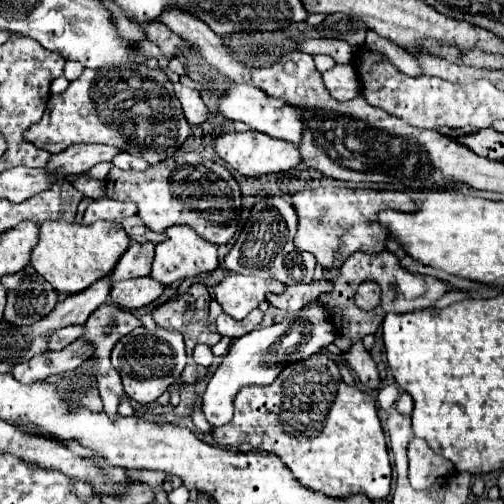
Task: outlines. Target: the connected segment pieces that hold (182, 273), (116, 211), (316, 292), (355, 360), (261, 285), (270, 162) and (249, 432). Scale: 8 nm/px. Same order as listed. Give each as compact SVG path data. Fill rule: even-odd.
M173 226L169 230L165 230L167 238L155 246L155 260L153 260L153 270L151 276L155 280L159 280L161 284L175 284L181 282L189 276L201 274L201 272L213 272L219 266L217 260L217 246L209 244L205 238L197 236L193 232L193 228L189 226Z
M99 198L93 200L85 214L83 214L83 224L93 224L97 220L111 220L111 222L121 222L127 216L137 214L137 204L133 202L121 202L121 200L111 200L111 198Z
M313 280L309 284L287 286L283 294L269 294L267 302L273 304L275 308L297 312L299 308L315 302L323 292L331 292L331 290L333 290L333 282L329 282L329 280Z
M355 340L347 352L343 352L343 358L349 362L349 366L357 372L359 380L367 388L377 388L379 386L379 374L377 366L369 354L369 350L363 346L363 340Z
M229 274L215 286L215 298L223 306L225 314L235 320L243 320L253 308L257 308L269 292L269 280L257 276Z
M257 130L223 134L215 140L215 150L233 170L237 170L243 176L285 172L285 170L291 170L303 162L299 156L299 148L295 144L289 144L287 140L277 140L273 136L265 136L263 132L257 132Z
M319 352L317 356L311 356L309 360L299 360L297 364L287 364L281 370L281 376L277 376L277 382L273 382L269 386L245 386L245 388L241 388L241 392L237 392L237 396L235 396L233 408L235 408L233 420L219 426L219 428L213 428L213 438L215 438L217 444L235 446L239 452L247 452L247 450L257 448L257 450L267 450L267 452L279 454L283 464L293 472L293 476L301 482L301 486L305 486L311 492L321 492L321 494L331 496L331 498L347 498L347 496L353 496L353 494L365 494L369 500L387 498L389 488L391 488L391 462L389 462L389 454L387 454L385 434L383 434L383 428L381 428L381 422L379 422L379 416L377 416L377 404L375 404L373 396L369 396L367 392L361 392L355 386L347 386L341 380L339 368L337 368L335 360L329 354Z

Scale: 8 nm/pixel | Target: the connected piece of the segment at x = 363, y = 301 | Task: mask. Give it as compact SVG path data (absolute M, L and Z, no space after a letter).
M363 282L355 294L355 304L361 310L373 310L377 308L377 304L381 304L381 288L377 282Z

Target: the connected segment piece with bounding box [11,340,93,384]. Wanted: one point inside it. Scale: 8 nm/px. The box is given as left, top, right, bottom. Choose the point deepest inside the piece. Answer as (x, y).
(49, 363)

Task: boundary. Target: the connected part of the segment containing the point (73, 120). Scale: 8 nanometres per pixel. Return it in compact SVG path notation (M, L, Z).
M145 66L139 70L85 70L63 94L49 98L41 122L25 132L25 140L49 154L63 152L67 146L79 142L111 144L145 158L149 164L157 164L175 156L179 146L191 134L191 126L187 124L171 86L173 82L163 70L149 70Z

